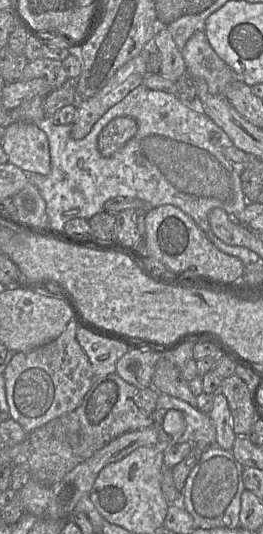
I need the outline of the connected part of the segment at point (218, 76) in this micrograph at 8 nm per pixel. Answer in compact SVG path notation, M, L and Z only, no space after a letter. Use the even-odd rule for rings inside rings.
M205 31L195 32L182 49L187 73L192 78L206 81L209 92L223 95L227 85L240 80L235 73L213 50Z

